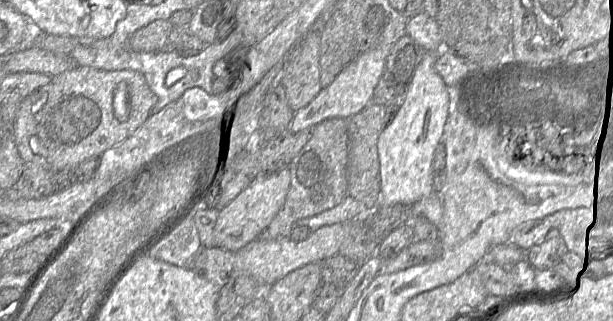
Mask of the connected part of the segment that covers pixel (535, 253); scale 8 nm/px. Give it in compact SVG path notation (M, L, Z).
M552 228L541 242L528 250L527 261L534 269L552 269L566 250L566 243L559 231Z

